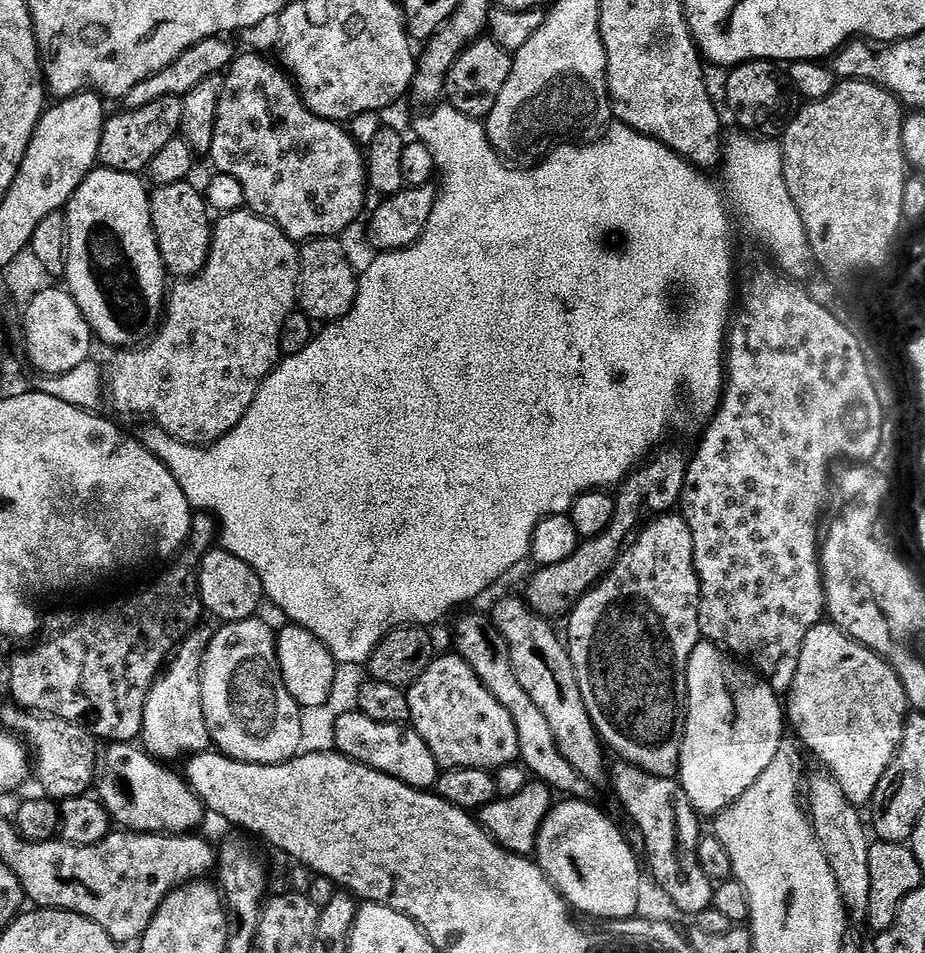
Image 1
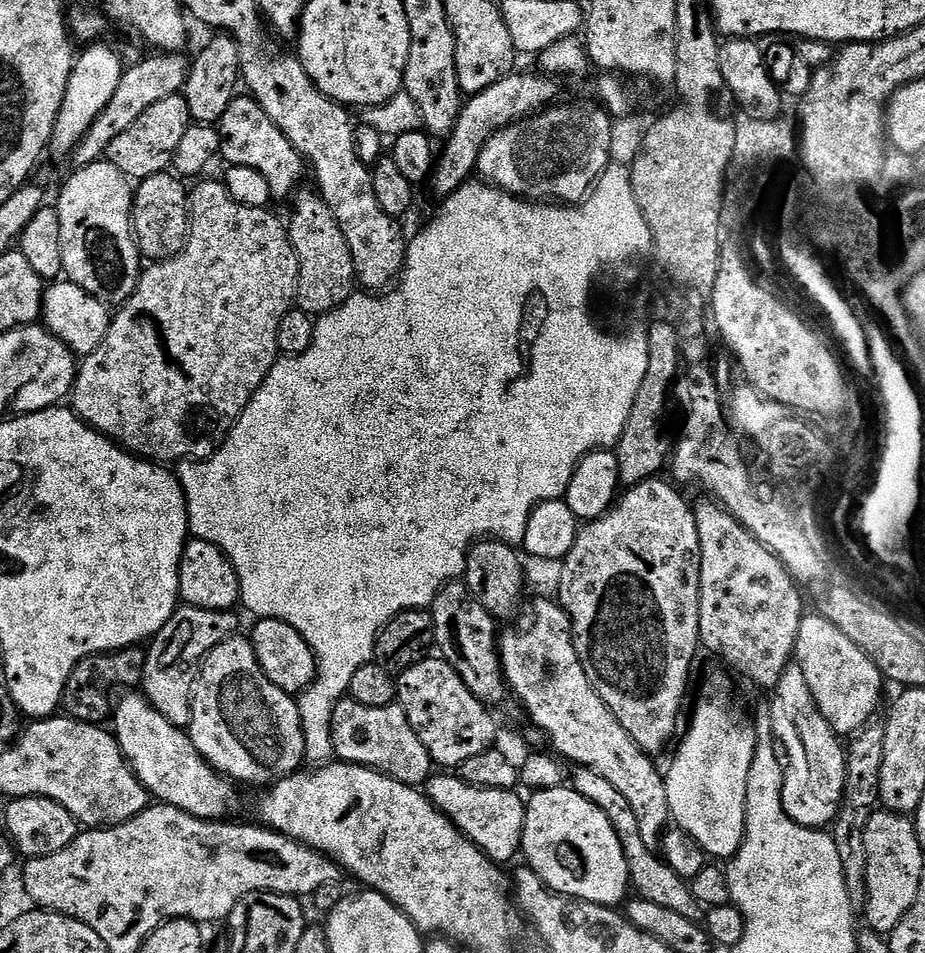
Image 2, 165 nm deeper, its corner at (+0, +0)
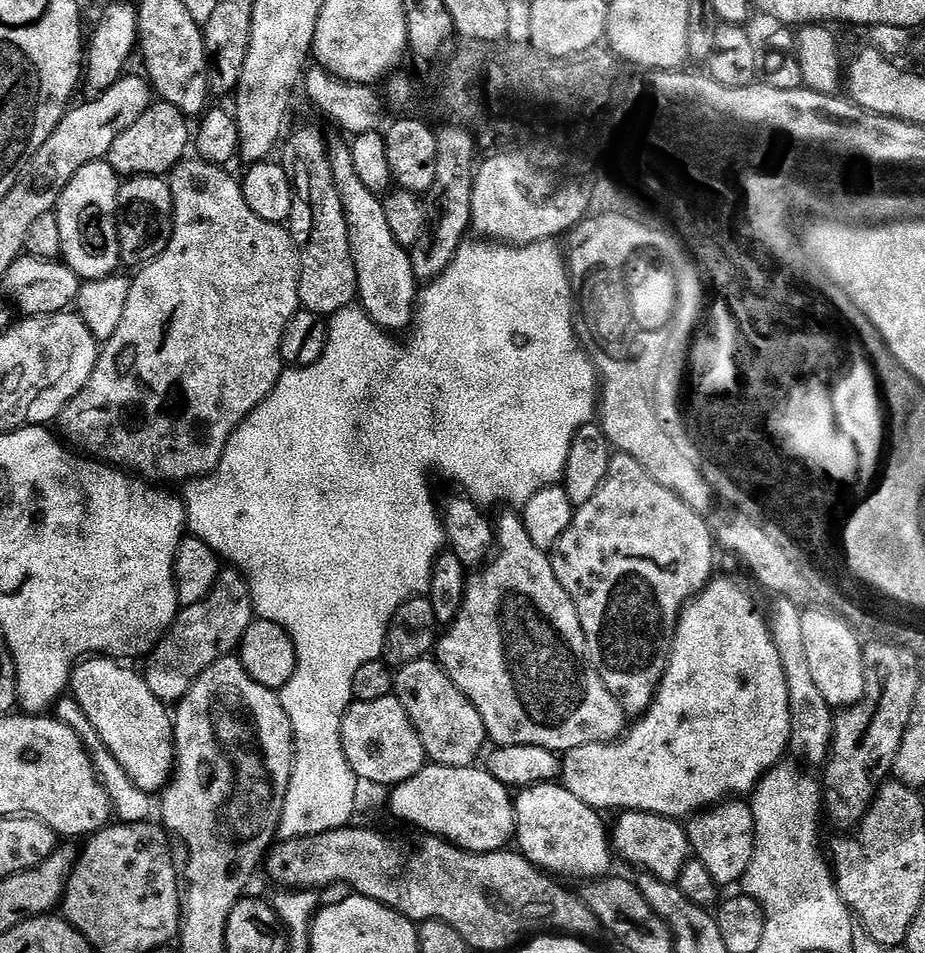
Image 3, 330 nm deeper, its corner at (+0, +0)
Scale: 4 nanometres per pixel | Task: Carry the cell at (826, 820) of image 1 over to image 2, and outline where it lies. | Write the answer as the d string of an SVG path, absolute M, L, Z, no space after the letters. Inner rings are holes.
M793 662L788 665L773 696L776 697L772 700L771 735L776 738L796 736L804 751L804 781L797 786L793 796L791 793L790 798L785 799L786 814L807 828L827 829L835 825L836 817L840 815L840 805L844 803L848 777L848 753L845 745L830 722L826 722L822 710L818 710L814 694L810 694L810 686L806 683L806 674L802 674L799 664Z

